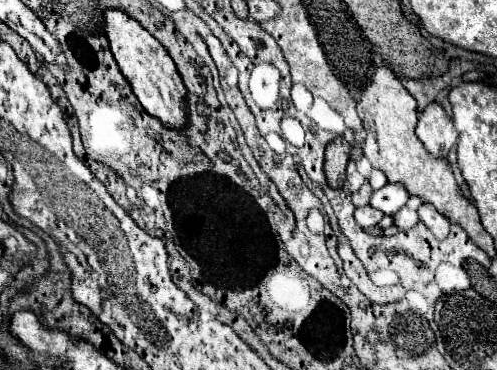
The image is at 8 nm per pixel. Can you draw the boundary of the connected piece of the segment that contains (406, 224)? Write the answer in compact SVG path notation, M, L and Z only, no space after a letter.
M403 207L403 209L399 209L399 211L393 215L393 219L395 219L395 225L397 225L401 231L407 231L407 229L415 227L415 223L419 221L419 215L417 215L417 211L411 211L411 209Z

